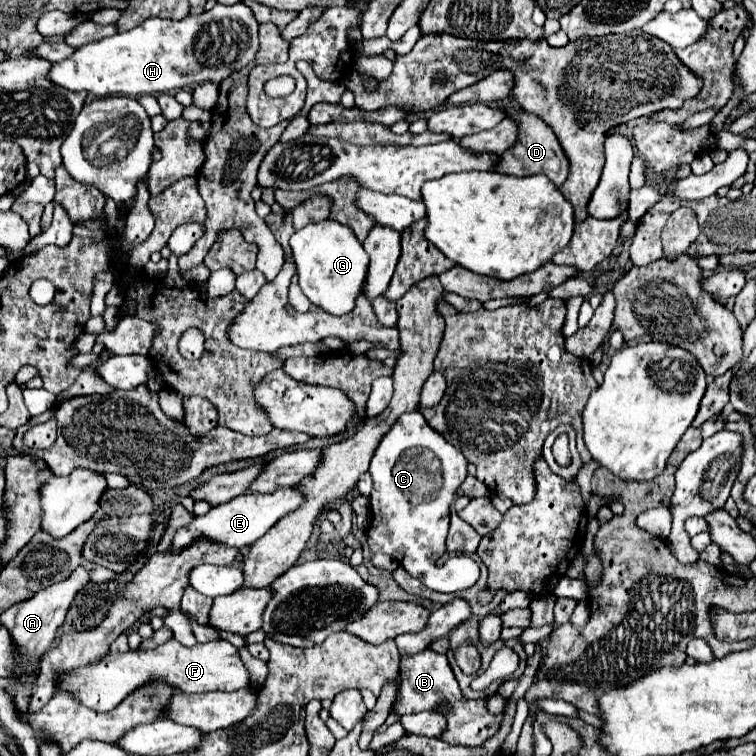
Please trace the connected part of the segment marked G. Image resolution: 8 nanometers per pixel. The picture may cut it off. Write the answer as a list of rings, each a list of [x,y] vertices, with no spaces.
[[[337,221],[309,223],[291,237],[291,249],[297,263],[299,285],[305,297],[329,315],[345,315],[355,307],[355,299],[363,293],[369,255],[357,241],[355,233]]]

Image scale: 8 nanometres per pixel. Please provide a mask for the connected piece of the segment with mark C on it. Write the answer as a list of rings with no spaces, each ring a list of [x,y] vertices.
[[[415,410],[406,413],[404,418],[399,418],[399,422],[396,422],[381,437],[381,441],[373,453],[369,473],[373,477],[371,523],[367,529],[369,549],[373,553],[379,551],[379,553],[391,555],[411,577],[419,579],[429,589],[453,593],[453,591],[447,591],[447,587],[439,585],[443,579],[437,577],[439,567],[435,567],[435,563],[447,551],[445,539],[447,539],[447,529],[449,529],[449,507],[455,499],[457,487],[467,477],[467,461],[465,461],[463,453],[457,447],[449,445],[437,431],[429,429],[423,415]]]

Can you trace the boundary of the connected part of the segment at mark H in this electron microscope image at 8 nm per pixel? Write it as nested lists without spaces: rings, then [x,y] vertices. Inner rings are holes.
[[[217,3],[211,11],[185,17],[181,21],[161,21],[159,17],[153,17],[149,21],[143,21],[131,31],[117,33],[101,41],[91,41],[89,45],[81,45],[79,49],[75,49],[71,57],[53,63],[47,77],[51,83],[63,89],[87,91],[95,97],[113,97],[113,95],[141,97],[147,93],[175,93],[177,89],[195,85],[199,81],[221,83],[225,77],[229,77],[229,73],[243,69],[257,55],[259,45],[257,27],[259,23],[255,21],[253,11],[245,3],[237,3],[231,7]]]

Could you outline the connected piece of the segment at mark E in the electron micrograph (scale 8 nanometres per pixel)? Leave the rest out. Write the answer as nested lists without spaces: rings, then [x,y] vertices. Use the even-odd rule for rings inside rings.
[[[293,487],[277,489],[277,493],[271,493],[271,495],[239,495],[231,501],[227,501],[225,505],[211,507],[211,511],[207,515],[193,517],[191,523],[177,529],[169,551],[171,553],[181,551],[199,539],[219,543],[223,547],[241,549],[245,545],[251,545],[253,541],[257,541],[257,537],[263,537],[263,533],[269,527],[273,527],[279,521],[279,517],[283,517],[285,513],[291,513],[293,509],[297,509],[297,505],[301,505],[301,495]]]

